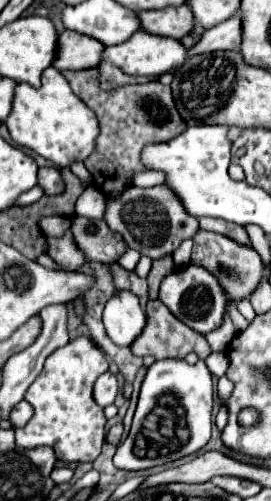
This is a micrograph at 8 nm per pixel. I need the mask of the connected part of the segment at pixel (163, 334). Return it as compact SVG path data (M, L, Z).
M158 299L156 301L148 301L148 305L146 305L146 327L136 337L136 341L130 345L130 351L134 355L138 355L138 357L152 355L154 359L168 359L168 357L184 359L190 351L194 351L200 359L206 359L212 353L206 337L200 335L200 333L196 333L196 331L192 331L190 327L186 327Z

